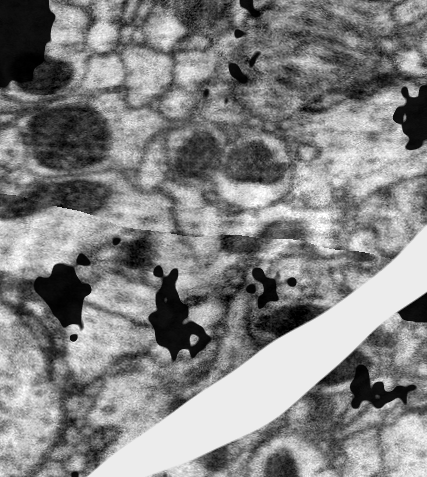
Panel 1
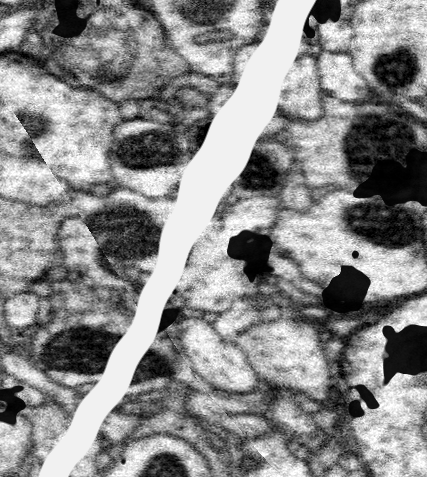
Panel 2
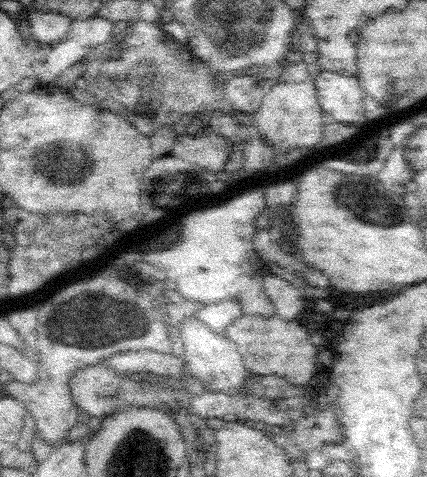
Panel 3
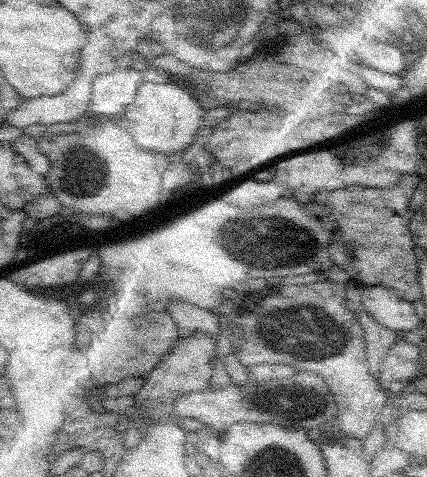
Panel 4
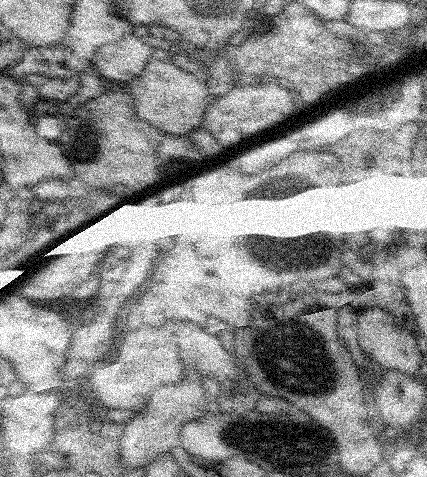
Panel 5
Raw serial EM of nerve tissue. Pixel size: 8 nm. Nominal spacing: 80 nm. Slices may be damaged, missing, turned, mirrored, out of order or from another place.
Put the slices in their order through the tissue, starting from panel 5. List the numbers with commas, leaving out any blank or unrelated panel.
5, 4, 3, 2, 1

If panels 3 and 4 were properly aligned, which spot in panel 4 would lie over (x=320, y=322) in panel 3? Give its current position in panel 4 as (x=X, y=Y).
(x=98, y=311)

